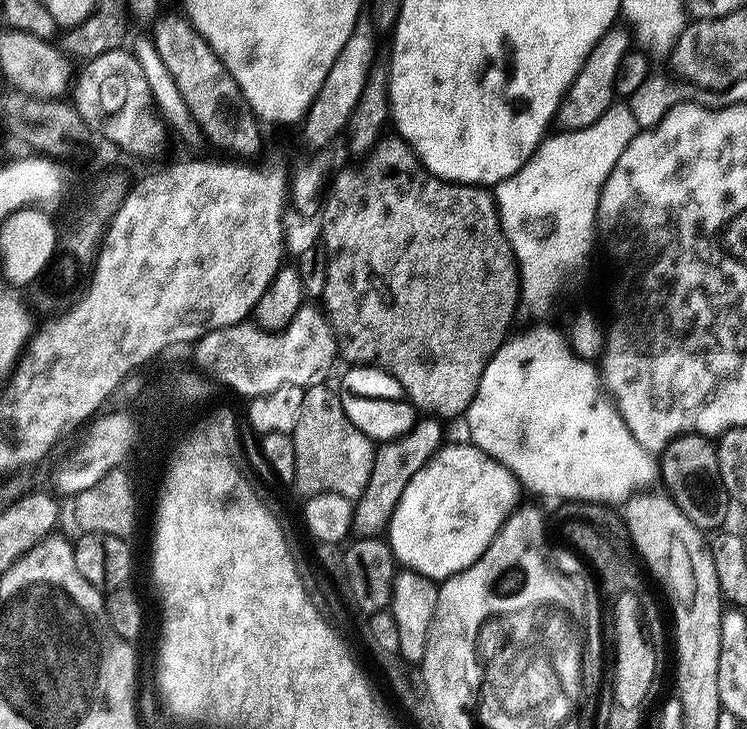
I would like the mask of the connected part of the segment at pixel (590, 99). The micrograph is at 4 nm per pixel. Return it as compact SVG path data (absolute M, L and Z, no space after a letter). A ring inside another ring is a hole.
M613 26L603 32L598 38L598 42L590 50L590 54L580 65L580 73L572 80L572 85L560 102L558 124L561 129L576 131L579 128L590 126L594 122L598 122L598 118L602 118L602 114L606 114L608 108L613 107L614 101L617 99L618 66L624 55L630 50L629 29L620 27Z

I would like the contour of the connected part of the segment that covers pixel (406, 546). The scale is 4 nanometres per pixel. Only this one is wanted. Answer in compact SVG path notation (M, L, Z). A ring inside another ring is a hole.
M471 442L465 444L445 443L437 450L432 459L402 490L402 498L394 510L386 529L386 539L392 547L392 555L405 569L421 572L431 580L443 582L455 572L466 570L480 555L488 549L496 537L509 513L518 504L516 499L522 493L522 485L492 457Z

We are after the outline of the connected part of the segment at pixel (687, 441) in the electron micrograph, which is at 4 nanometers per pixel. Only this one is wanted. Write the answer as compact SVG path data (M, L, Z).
M686 432L676 436L658 456L658 476L664 479L663 487L680 508L685 521L696 528L719 529L728 516L730 497L718 470L716 444L707 436Z

